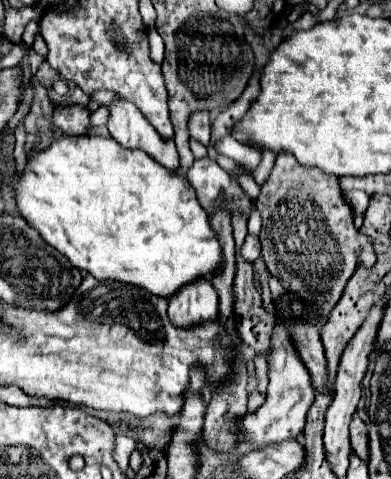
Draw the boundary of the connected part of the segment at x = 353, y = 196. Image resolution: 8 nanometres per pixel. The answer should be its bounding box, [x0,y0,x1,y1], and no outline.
[344,192,370,214]

